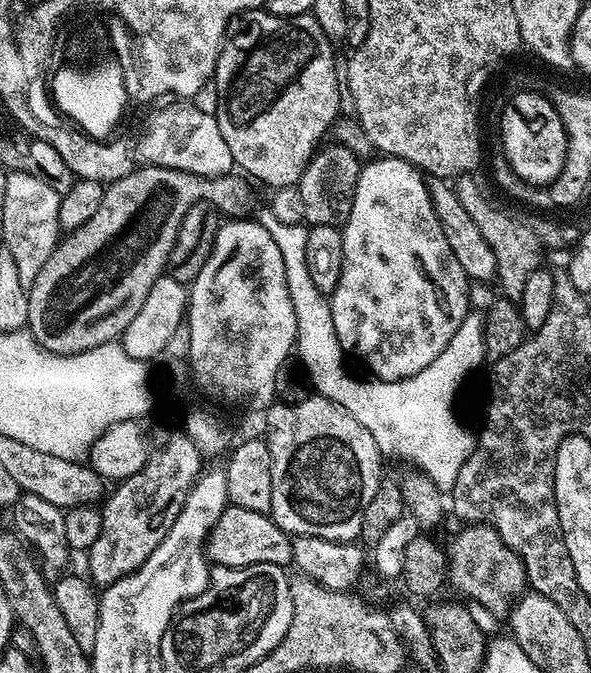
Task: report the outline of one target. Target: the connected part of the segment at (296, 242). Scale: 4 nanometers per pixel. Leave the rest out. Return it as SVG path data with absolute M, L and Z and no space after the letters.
M268 208L261 210L258 221L270 232L282 252L286 285L297 318L295 351L300 352L299 363L308 371L313 389L319 395L338 402L338 406L350 410L350 414L354 414L354 418L370 430L385 457L393 456L396 460L413 464L417 468L415 471L428 477L437 490L451 493L454 482L458 482L458 470L466 466L472 449L476 447L476 436L460 425L452 407L456 404L460 383L480 363L485 363L483 315L479 311L476 313L476 310L469 311L454 338L450 338L446 350L442 350L442 354L438 354L426 370L418 370L418 374L401 380L359 380L351 376L344 365L346 353L334 332L329 297L320 292L310 278L310 266L306 262L308 228L303 223L291 224L288 220L279 220Z

